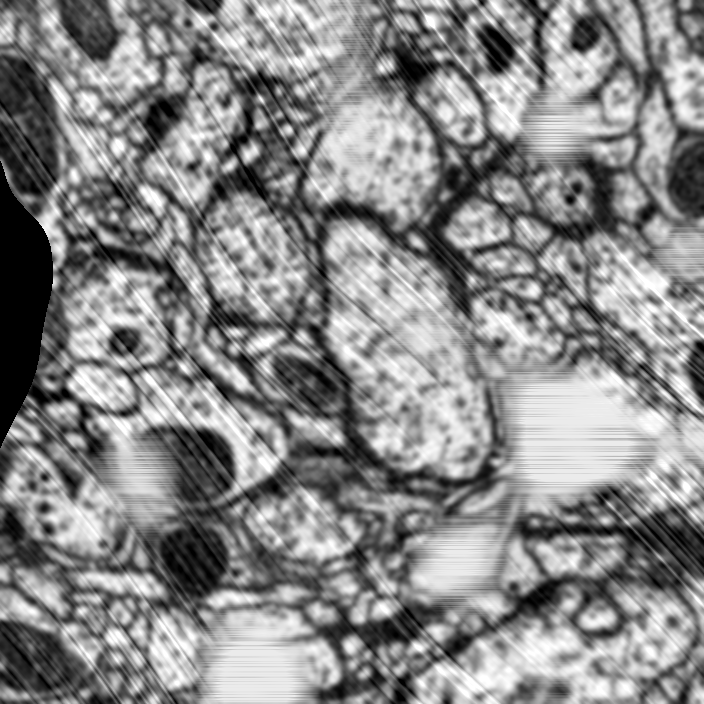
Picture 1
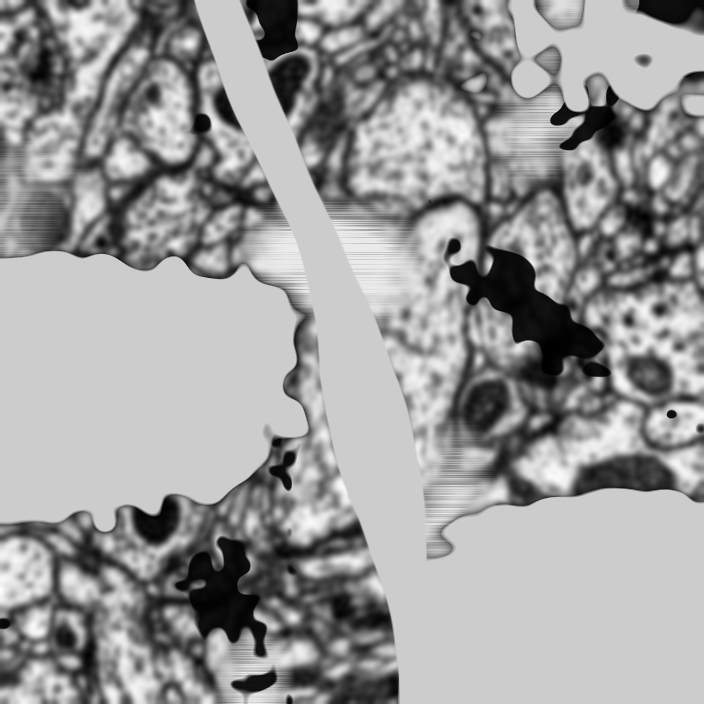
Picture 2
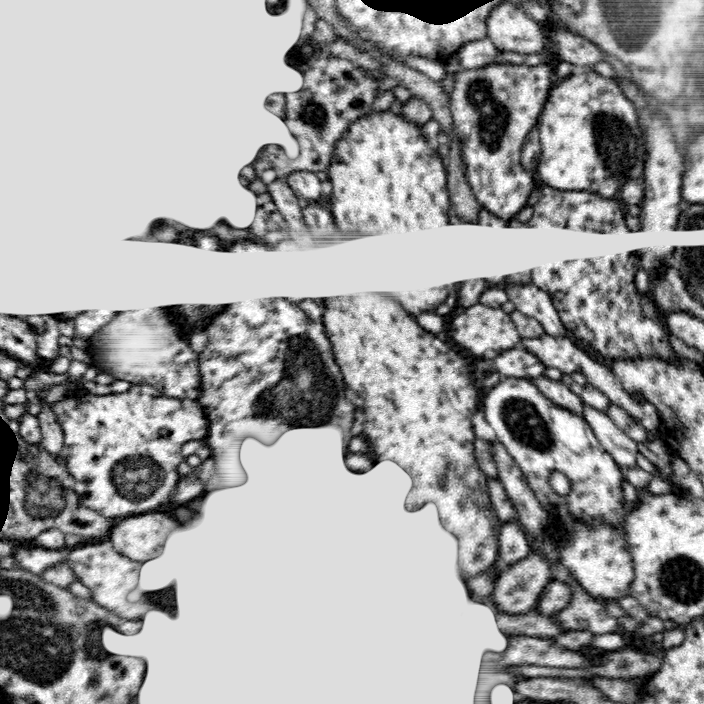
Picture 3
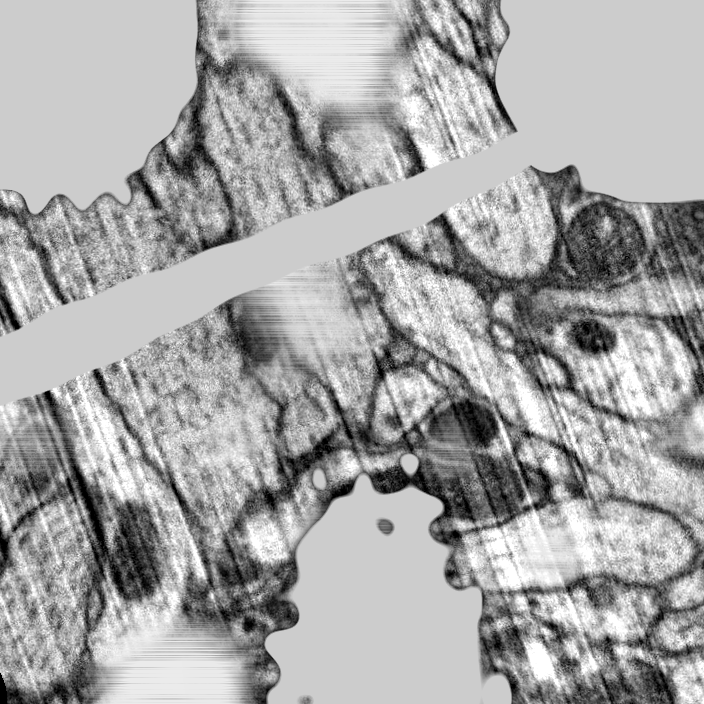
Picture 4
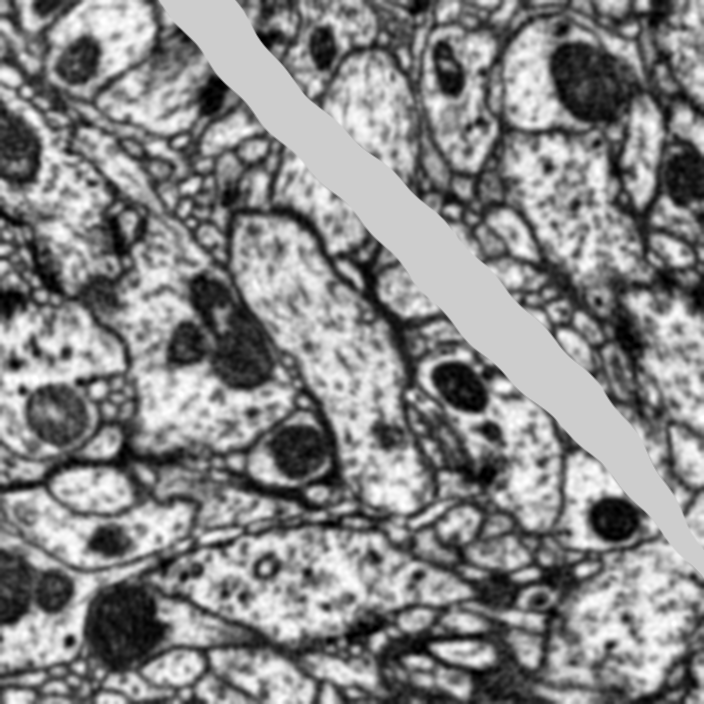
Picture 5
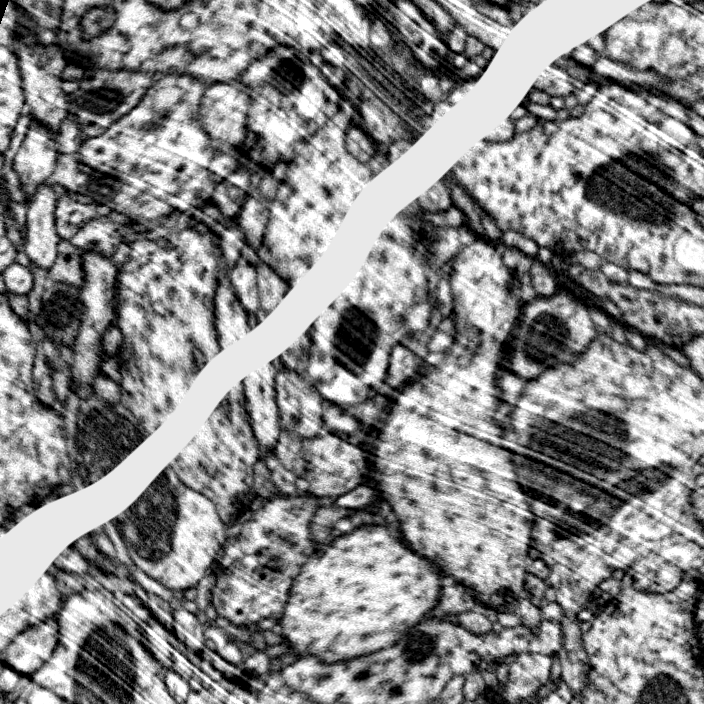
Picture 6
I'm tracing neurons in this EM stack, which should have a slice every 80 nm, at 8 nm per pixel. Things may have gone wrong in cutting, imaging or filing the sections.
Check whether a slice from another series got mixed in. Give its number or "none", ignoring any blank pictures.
4

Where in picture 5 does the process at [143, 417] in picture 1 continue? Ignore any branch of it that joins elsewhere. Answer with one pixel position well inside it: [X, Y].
[89, 542]

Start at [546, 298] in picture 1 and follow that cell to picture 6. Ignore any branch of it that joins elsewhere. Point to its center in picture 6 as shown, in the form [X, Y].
[252, 215]

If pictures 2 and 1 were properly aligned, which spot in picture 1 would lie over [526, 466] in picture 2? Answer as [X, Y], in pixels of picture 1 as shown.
[271, 449]

